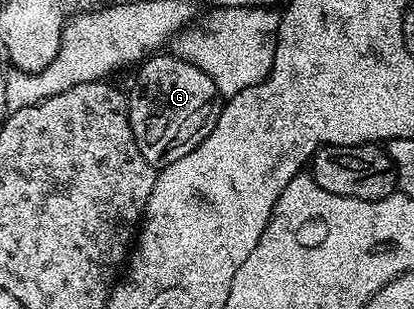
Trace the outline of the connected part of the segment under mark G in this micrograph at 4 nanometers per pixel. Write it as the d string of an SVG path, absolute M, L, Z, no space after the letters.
M175 53L165 54L148 56L136 68L137 80L127 91L129 120L139 153L158 169L187 157L211 133L219 114L219 94L211 77Z

